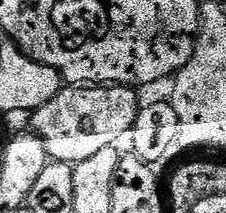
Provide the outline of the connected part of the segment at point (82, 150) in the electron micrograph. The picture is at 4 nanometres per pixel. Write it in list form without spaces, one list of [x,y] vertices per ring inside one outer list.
[[[122,84],[110,86],[64,86],[45,106],[36,108],[30,113],[29,120],[33,127],[34,135],[45,142],[45,150],[48,157],[57,164],[77,165],[85,162],[85,158],[93,158],[93,154],[106,148],[114,148],[120,142],[119,139],[130,133],[133,122],[137,118],[141,107],[141,100],[135,97],[136,89]]]

